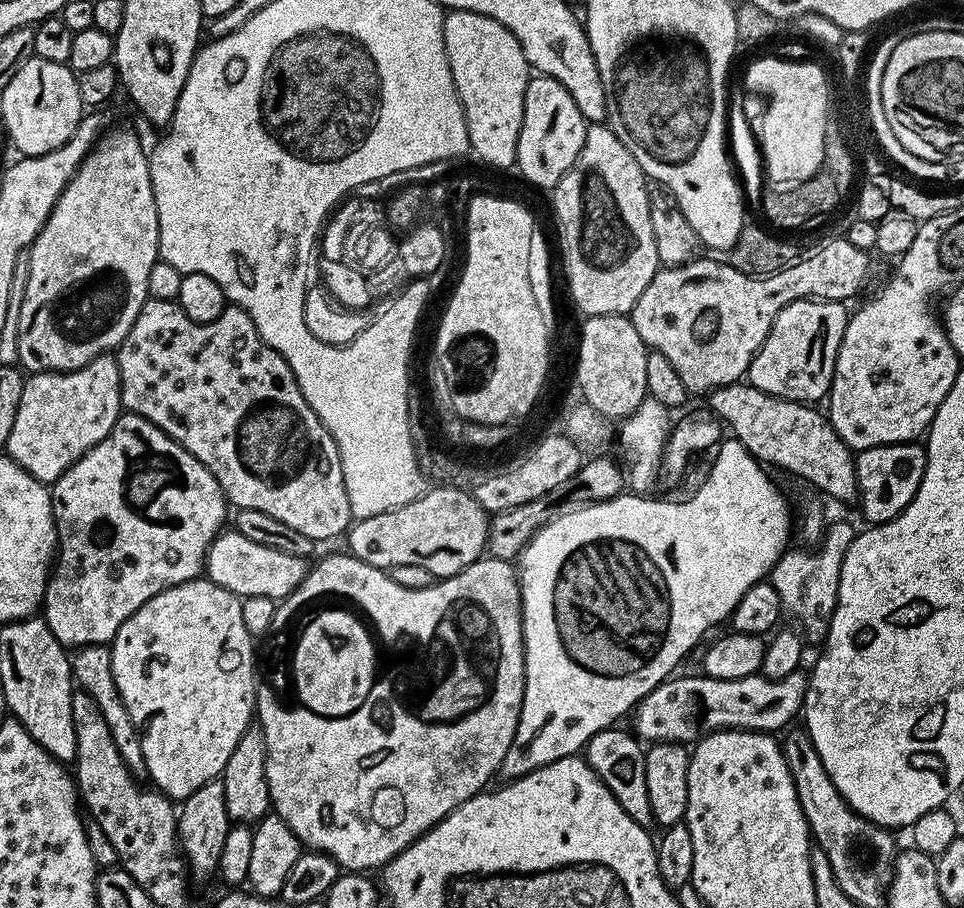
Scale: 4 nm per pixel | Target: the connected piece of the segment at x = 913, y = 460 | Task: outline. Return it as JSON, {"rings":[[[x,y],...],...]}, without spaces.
{"rings":[[[920,442],[874,446],[856,452],[854,459],[858,505],[869,525],[890,522],[898,513],[904,512],[906,506],[910,506],[918,494],[918,486],[922,486],[928,465],[928,453],[925,445]]]}

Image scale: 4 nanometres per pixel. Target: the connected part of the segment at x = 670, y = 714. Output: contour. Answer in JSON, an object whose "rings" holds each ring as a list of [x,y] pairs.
{"rings":[[[804,670],[786,674],[781,680],[770,680],[763,674],[733,680],[719,680],[703,674],[679,676],[650,690],[631,713],[631,727],[641,741],[687,745],[721,728],[776,734],[779,728],[787,729],[787,724],[801,715],[804,696],[808,693],[809,673]]]}

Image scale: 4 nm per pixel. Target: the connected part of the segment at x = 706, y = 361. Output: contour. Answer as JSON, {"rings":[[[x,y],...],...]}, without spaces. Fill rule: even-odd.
{"rings":[[[846,238],[828,240],[816,248],[808,257],[797,259],[789,268],[778,270],[772,276],[747,276],[734,265],[720,260],[693,258],[687,264],[661,267],[650,278],[650,286],[642,290],[642,298],[633,306],[630,319],[634,330],[650,350],[666,354],[670,366],[678,370],[678,378],[687,386],[689,393],[707,394],[723,384],[735,384],[747,373],[756,351],[766,342],[774,317],[795,300],[838,300],[848,299],[868,280],[869,253],[850,246]]]}

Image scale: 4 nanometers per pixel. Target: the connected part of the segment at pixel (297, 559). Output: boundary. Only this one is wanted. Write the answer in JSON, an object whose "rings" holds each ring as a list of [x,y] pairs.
{"rings":[[[225,530],[216,537],[206,561],[206,576],[212,583],[241,598],[261,596],[277,602],[299,587],[309,569],[310,564],[305,557],[282,554],[282,550],[270,550],[270,546],[258,546],[258,542],[242,538],[242,534],[235,530]]]}

